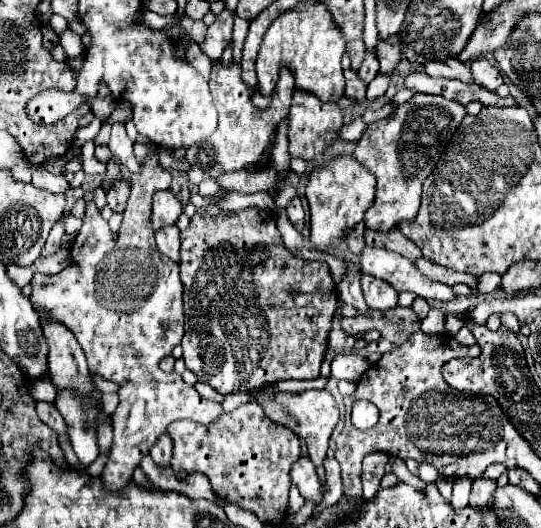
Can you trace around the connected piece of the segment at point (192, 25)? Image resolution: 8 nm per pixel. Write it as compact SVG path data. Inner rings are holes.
M185 20L183 22L183 28L187 30L187 34L193 38L193 42L201 44L203 42L203 36L207 32L207 24L203 20Z

